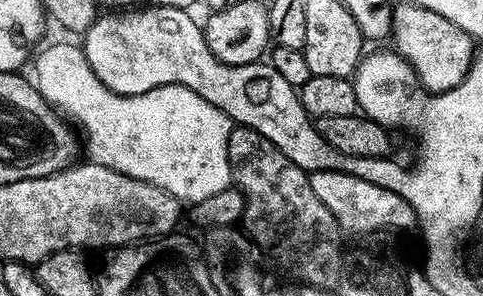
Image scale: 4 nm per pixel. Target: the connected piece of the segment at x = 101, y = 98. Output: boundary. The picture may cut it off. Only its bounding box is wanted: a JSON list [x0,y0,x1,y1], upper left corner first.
[33,42,233,206]

